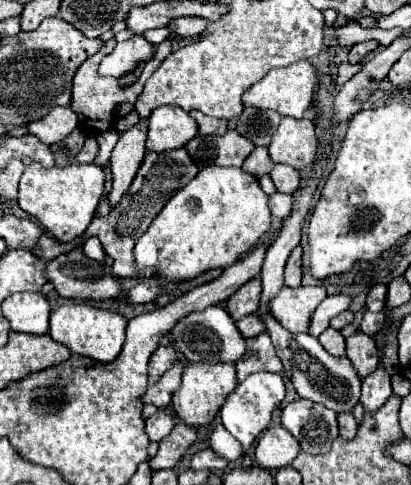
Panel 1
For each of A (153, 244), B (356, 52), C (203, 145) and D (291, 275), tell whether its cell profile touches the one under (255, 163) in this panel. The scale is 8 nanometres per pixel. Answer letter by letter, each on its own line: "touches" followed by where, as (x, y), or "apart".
A: touches (249, 173)
B: apart
C: touches (248, 156)
D: apart

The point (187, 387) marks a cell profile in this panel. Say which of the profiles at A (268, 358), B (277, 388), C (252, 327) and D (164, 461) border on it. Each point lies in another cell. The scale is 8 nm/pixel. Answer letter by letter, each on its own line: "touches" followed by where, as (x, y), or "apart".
A: touches (236, 373)
B: touches (226, 398)
C: apart
D: touches (187, 425)

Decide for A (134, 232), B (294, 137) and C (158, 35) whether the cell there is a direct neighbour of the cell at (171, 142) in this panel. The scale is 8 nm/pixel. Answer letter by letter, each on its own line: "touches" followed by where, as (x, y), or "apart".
A: touches (164, 151)
B: apart
C: apart

